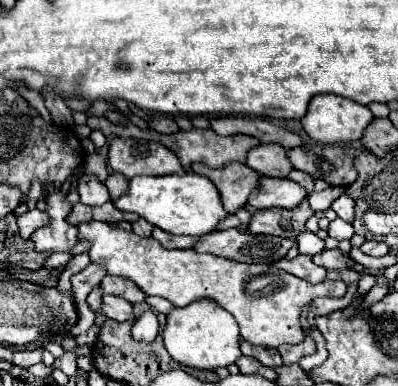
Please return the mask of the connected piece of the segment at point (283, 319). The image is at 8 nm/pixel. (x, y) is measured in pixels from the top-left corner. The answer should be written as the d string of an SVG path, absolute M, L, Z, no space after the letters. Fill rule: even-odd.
M106 222L80 224L78 238L90 242L90 260L104 264L106 274L132 280L146 296L162 296L178 308L204 298L218 302L236 318L240 336L254 346L278 348L282 344L302 342L304 330L300 326L300 308L314 298L342 298L346 294L346 284L342 280L310 284L266 264L242 264L214 254L200 254L192 248L170 250L160 246L154 238L140 238L134 232Z

